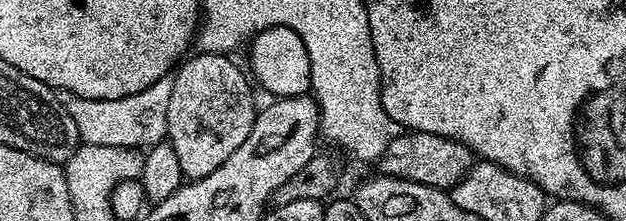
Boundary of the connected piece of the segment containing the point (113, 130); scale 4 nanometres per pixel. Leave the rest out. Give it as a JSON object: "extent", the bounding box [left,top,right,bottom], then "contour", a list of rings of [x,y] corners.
{"extent":[59,77,174,148],"contour":[[[166,77],[150,84],[150,88],[142,88],[142,92],[134,96],[122,96],[122,100],[86,100],[65,93],[61,93],[59,99],[78,128],[81,143],[147,148],[157,146],[168,137],[166,111],[170,109],[170,92],[174,92],[174,84],[171,77]]]}

